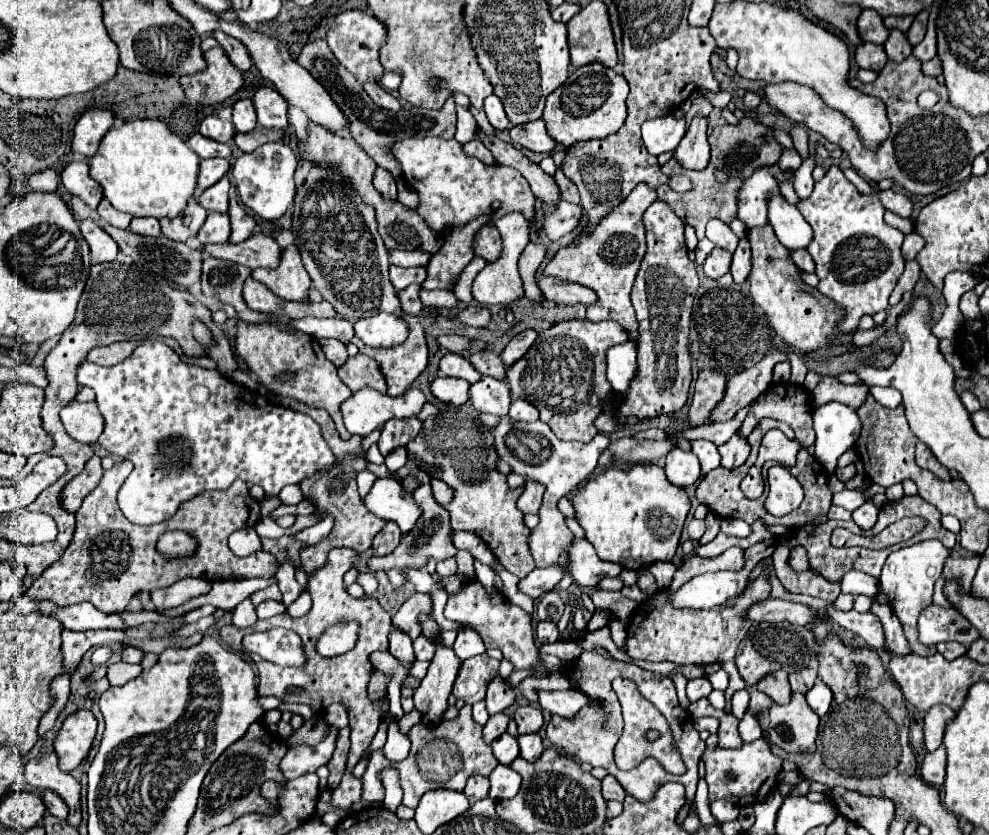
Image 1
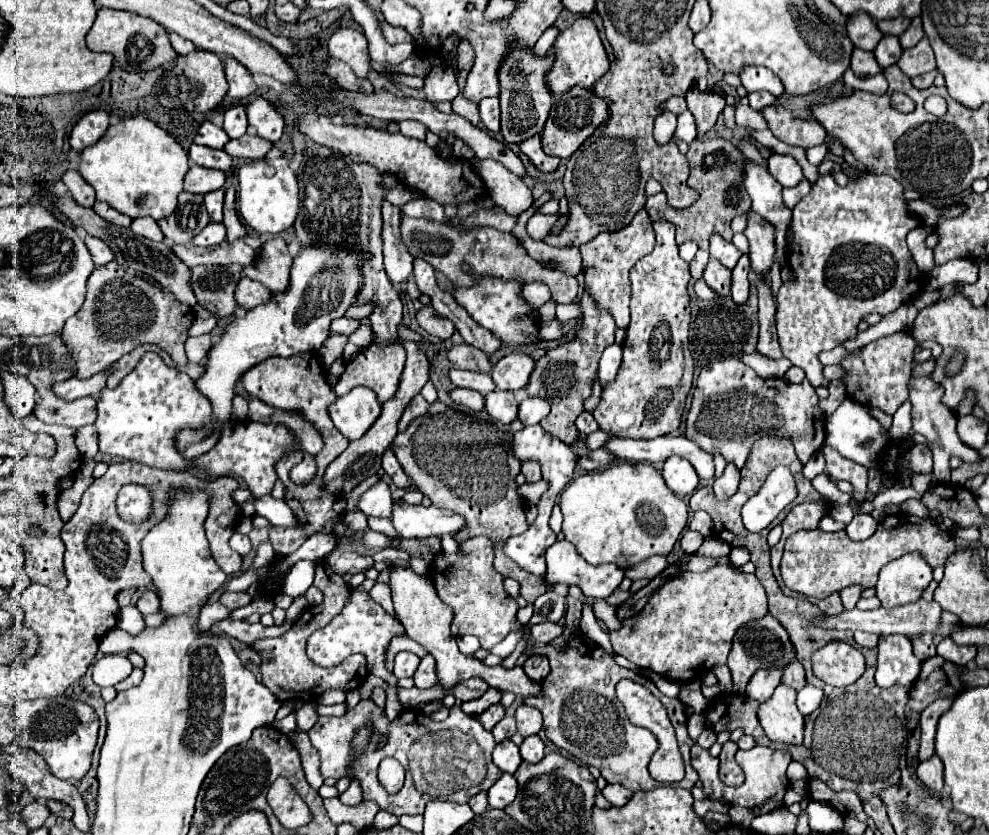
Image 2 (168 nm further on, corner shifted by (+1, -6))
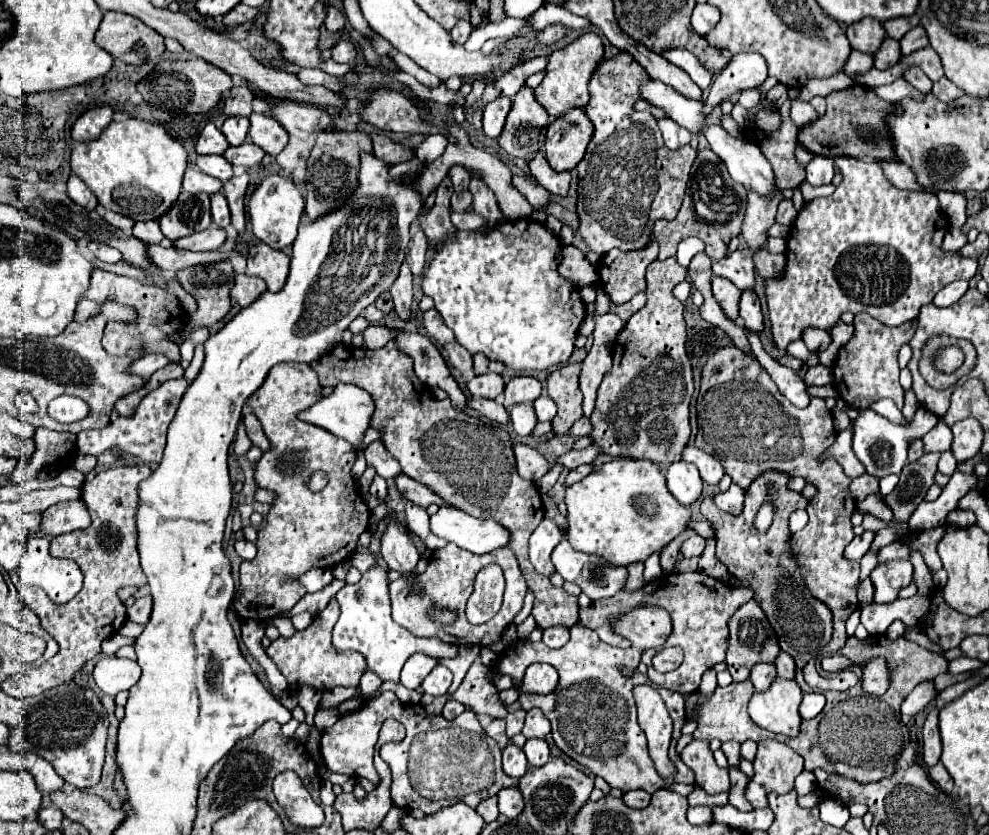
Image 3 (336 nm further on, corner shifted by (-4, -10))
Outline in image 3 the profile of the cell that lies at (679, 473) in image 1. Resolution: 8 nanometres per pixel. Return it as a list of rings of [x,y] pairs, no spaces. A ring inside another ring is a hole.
[[[673,462],[667,470],[667,488],[679,504],[691,506],[701,496],[701,476],[693,464]]]

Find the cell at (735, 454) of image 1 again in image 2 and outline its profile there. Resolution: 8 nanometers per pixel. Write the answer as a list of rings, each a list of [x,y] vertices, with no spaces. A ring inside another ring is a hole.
[[[728,464],[722,478],[714,480],[714,496],[718,500],[726,500],[734,496],[734,492],[738,490],[738,484],[740,484],[740,470],[734,464]]]

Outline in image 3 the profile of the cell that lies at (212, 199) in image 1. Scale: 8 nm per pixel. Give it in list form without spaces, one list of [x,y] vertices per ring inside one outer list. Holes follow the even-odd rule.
[[[221,192],[211,196],[211,214],[213,214],[213,224],[219,228],[227,228],[231,224],[231,216],[229,216],[229,208],[227,208],[227,200]]]

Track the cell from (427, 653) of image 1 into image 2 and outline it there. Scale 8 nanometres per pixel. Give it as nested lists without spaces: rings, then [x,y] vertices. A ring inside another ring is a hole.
[[[432,656],[422,658],[416,674],[414,674],[414,686],[418,688],[432,688],[438,682],[436,676],[436,660]]]

